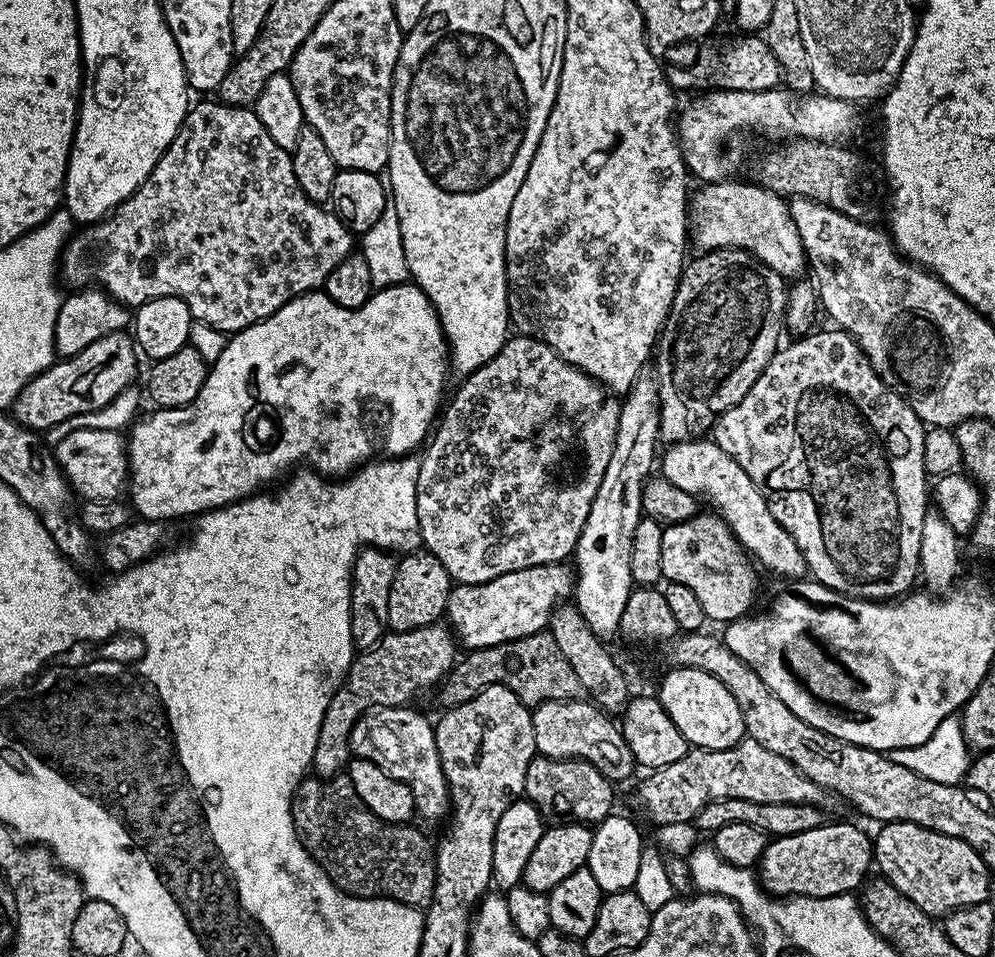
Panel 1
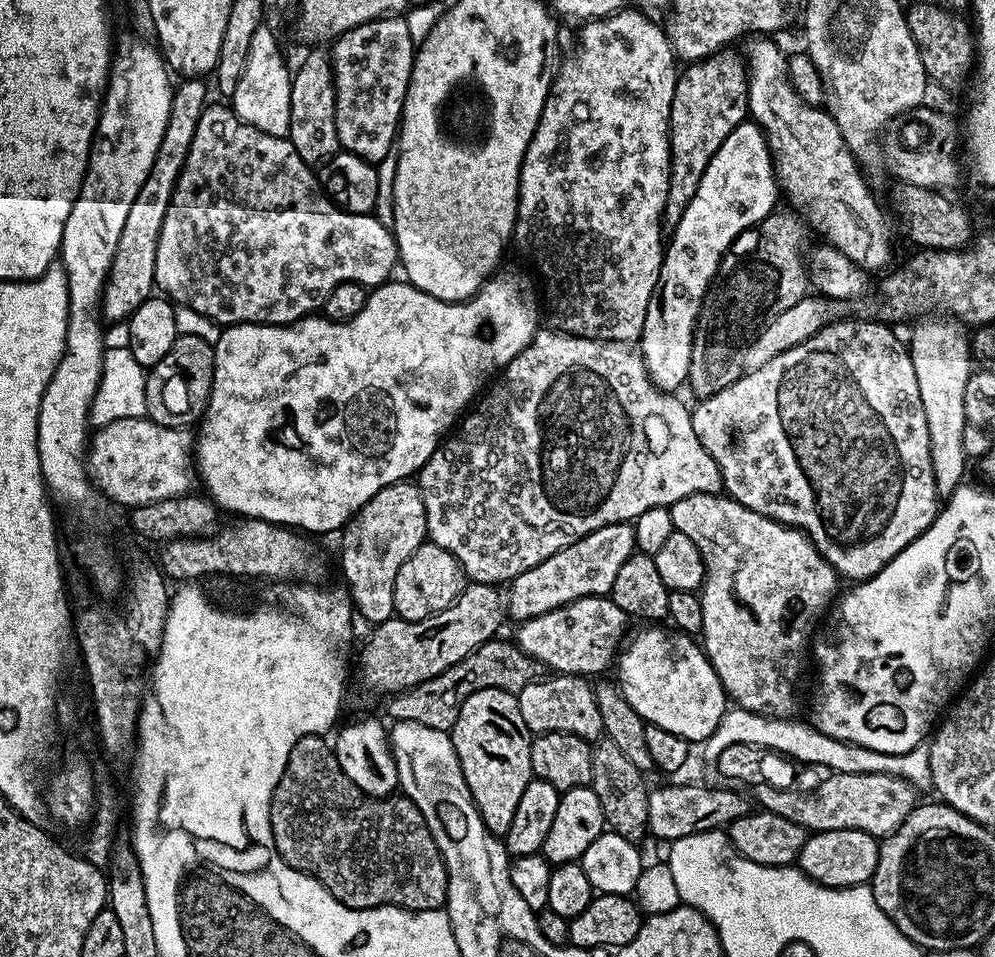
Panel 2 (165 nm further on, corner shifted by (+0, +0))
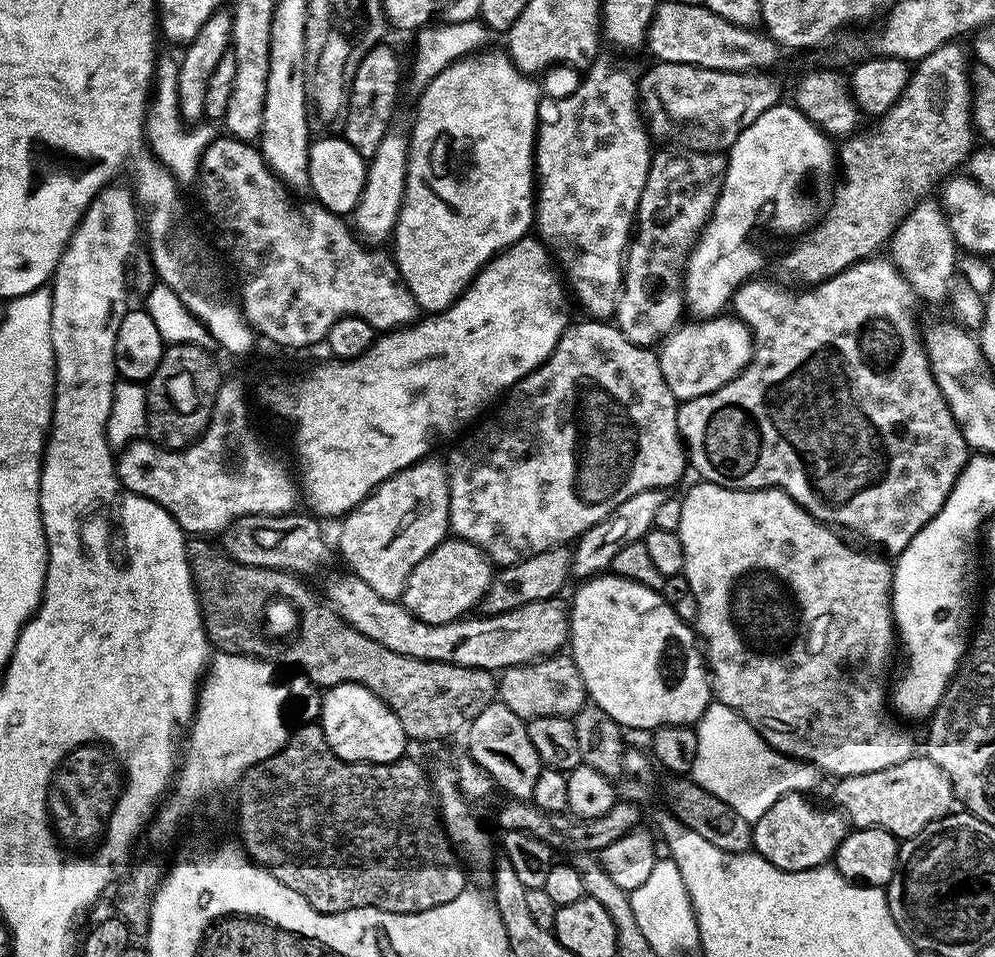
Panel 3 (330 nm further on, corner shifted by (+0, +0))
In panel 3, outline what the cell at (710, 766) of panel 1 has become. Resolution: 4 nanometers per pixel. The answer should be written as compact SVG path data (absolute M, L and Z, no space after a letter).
M913 754L906 762L878 770L874 774L841 776L835 781L832 796L835 807L843 811L853 829L881 828L903 842L914 838L930 822L953 811L954 793L950 778L926 754Z

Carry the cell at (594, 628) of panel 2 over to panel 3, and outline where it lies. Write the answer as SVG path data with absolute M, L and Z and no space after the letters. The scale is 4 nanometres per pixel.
M343 571L327 573L329 576L324 580L323 599L332 605L333 610L346 623L354 626L354 630L358 630L358 634L366 634L366 638L378 642L378 646L386 646L386 650L394 650L394 654L402 654L406 658L442 662L463 668L481 668L496 674L506 668L517 668L523 664L532 664L535 660L543 660L545 656L557 655L563 649L560 647L563 644L565 647L570 640L568 635L569 605L565 601L563 604L563 599L560 598L542 602L526 602L526 606L518 606L518 610L506 610L502 614L493 616L469 614L445 624L427 624L414 618L414 614L410 614L410 610L406 610L403 603L382 598L382 594L377 594L371 586L366 586L366 582L362 582L362 578L353 576L351 571Z

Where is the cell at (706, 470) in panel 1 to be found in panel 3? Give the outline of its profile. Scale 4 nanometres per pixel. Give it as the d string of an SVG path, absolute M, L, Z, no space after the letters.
M584 318L581 324L569 323L558 338L554 350L548 355L548 359L529 376L523 376L518 383L508 389L502 403L495 409L497 412L485 424L477 423L471 429L473 432L461 444L453 446L452 453L449 454L448 460L446 459L448 527L451 535L457 540L465 540L481 548L496 566L517 564L534 554L545 552L548 548L571 545L588 529L612 515L615 508L626 502L626 498L634 498L634 494L642 494L655 488L668 490L671 484L679 482L680 475L684 472L684 464L686 468L686 449L683 440L680 439L676 421L677 407L676 395L662 378L660 357L652 348L643 348L630 342L612 322Z

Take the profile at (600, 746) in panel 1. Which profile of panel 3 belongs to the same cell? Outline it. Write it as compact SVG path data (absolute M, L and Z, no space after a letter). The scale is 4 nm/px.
M557 654L554 656L545 656L543 660L535 660L532 664L523 664L517 668L503 669L503 671L501 671L498 676L498 700L499 703L504 704L510 710L514 710L514 714L518 714L518 718L525 722L533 720L535 716L566 716L571 718L576 715L578 710L582 710L584 708L585 703L588 700L588 691L582 682L582 678L578 674L578 666L574 661L572 661L571 655Z

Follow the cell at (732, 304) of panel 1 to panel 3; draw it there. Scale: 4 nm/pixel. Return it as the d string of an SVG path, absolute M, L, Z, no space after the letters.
M949 42L947 44L943 44L942 46L938 46L938 50L934 50L930 54L926 54L922 59L920 59L920 61L915 65L915 68L911 71L911 74L909 75L909 78L908 78L908 85L905 86L903 94L900 95L900 97L898 98L898 102L894 102L894 106L890 106L890 110L888 112L885 112L883 116L879 117L877 124L880 124L880 125L878 125L877 128L874 129L873 132L869 134L869 136L860 136L861 134L853 134L853 135L847 137L847 139L845 139L843 141L843 143L841 143L841 144L844 144L841 146L841 148L839 145L839 148L838 148L838 183L835 185L835 188L834 188L834 191L832 194L832 203L829 204L828 211L825 212L824 217L820 219L820 223L812 225L812 227L809 228L807 232L803 233L803 236L799 239L801 241L783 258L783 260L780 264L780 270L782 273L786 274L788 277L790 277L794 280L801 279L802 281L804 281L802 283L804 283L805 285L811 286L814 284L820 284L821 281L823 281L823 280L829 280L830 277L836 276L838 273L840 273L842 270L844 270L846 268L851 268L853 266L853 264L855 264L856 262L858 262L860 260L865 260L865 259L869 259L870 257L873 257L877 253L875 251L879 248L880 245L882 245L882 244L887 245L889 243L889 241L891 241L892 236L896 232L897 226L900 225L900 222L902 219L902 211L900 212L900 207L903 206L904 199L906 199L907 196L910 195L911 192L915 190L916 180L936 180L936 179L938 179L937 181L939 181L941 178L947 177L949 174L955 173L957 171L957 169L959 169L956 167L958 167L959 164L961 167L961 165L963 165L965 163L965 161L967 161L968 157L974 151L974 144L972 144L972 136L974 137L974 125L972 123L972 89L974 87L974 80L973 80L973 77L970 75L970 68L969 68L969 72L968 72L969 53L966 51L966 48L965 48L965 52L966 53L964 53L964 48L962 45L960 45L960 42Z

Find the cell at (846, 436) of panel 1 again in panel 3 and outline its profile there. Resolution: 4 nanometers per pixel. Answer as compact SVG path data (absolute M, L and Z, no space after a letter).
M869 258L860 260L853 264L851 268L846 268L829 280L823 280L820 284L814 284L805 287L805 292L791 292L788 288L779 288L776 284L771 284L768 280L760 280L761 278L753 278L747 284L740 285L740 289L732 295L730 308L733 313L740 319L743 324L746 324L752 332L752 361L747 364L739 374L730 382L726 382L718 390L714 390L705 396L699 396L693 400L685 400L676 409L676 421L678 422L678 430L680 431L680 439L683 440L686 449L687 459L696 467L697 477L700 480L708 480L711 484L718 486L726 486L727 488L781 488L786 494L790 494L790 498L794 498L794 502L798 502L798 506L805 508L808 513L820 521L821 524L831 526L833 529L841 530L840 528L849 528L852 532L857 532L860 536L865 536L872 544L877 544L885 553L899 554L902 550L906 550L906 546L914 538L914 534L918 534L918 530L922 530L926 526L926 522L930 522L930 518L934 518L934 514L938 514L938 510L942 510L942 506L946 502L946 498L950 494L950 490L954 486L954 482L958 478L958 474L966 466L970 449L968 443L962 438L962 430L958 430L958 426L954 422L954 418L948 409L946 398L942 394L942 390L938 386L938 382L932 373L932 367L928 361L928 352L924 349L924 341L921 339L921 329L916 329L916 320L912 317L912 312L908 308L912 308L918 304L918 297L906 281L904 276L896 269L895 264L891 259L884 258Z

